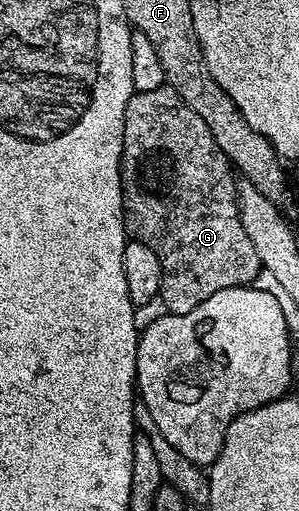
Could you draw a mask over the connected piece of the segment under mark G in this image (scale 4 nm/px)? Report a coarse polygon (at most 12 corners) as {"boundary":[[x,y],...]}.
{"boundary":[[175,90],[133,91],[127,235],[167,315],[262,269],[237,179]]}

